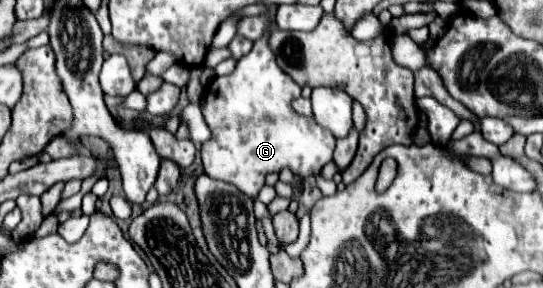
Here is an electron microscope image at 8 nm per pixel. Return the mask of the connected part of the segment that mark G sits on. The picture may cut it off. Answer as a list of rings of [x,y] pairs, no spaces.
[[[268,34],[262,36],[258,42],[254,42],[254,48],[236,62],[236,68],[232,74],[212,78],[212,82],[206,86],[206,90],[208,92],[204,92],[202,114],[212,132],[212,138],[202,144],[200,156],[202,156],[204,172],[210,178],[230,182],[230,184],[238,186],[244,194],[248,194],[256,200],[260,188],[264,186],[266,174],[280,172],[282,168],[290,168],[294,174],[298,174],[302,178],[314,176],[316,184],[324,196],[336,192],[334,180],[324,180],[320,174],[322,166],[332,160],[336,138],[332,134],[328,134],[326,128],[318,126],[312,116],[300,116],[292,110],[292,100],[296,100],[300,96],[300,86],[288,74],[284,74],[280,70],[280,66],[276,64],[274,52],[268,46]]]

